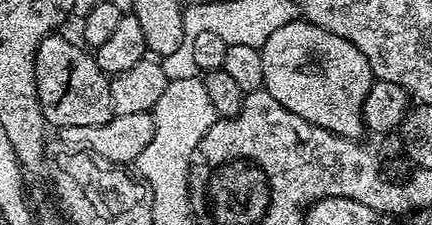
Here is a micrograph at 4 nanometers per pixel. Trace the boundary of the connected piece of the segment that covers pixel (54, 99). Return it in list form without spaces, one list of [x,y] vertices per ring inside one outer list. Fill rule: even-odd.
[[[61,33],[48,34],[34,50],[37,100],[44,121],[55,128],[105,124],[113,116],[108,75],[95,62],[94,53],[88,52],[78,41],[70,42],[59,34]]]

